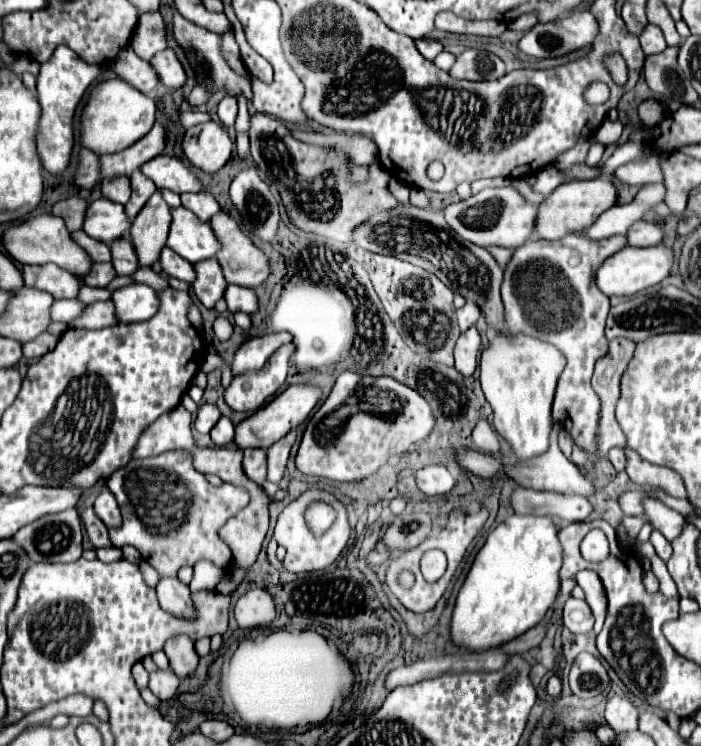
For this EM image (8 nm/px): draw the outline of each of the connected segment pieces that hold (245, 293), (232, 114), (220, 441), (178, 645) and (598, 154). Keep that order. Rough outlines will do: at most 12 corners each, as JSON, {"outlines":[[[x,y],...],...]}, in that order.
{"outlines":[[[228,285],[224,299],[230,313],[258,309],[256,293]],[[224,97],[218,103],[218,117],[224,127],[234,127],[238,115],[236,99]],[[228,417],[212,427],[214,445],[228,447],[234,441],[234,425]],[[186,635],[166,641],[164,653],[180,679],[198,667],[198,653]],[[592,141],[588,151],[586,165],[598,167],[604,145]]]}

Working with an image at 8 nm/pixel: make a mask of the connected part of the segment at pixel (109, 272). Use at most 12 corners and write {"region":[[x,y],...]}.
{"region":[[92,263],[88,287],[106,287],[116,277],[112,263]]}

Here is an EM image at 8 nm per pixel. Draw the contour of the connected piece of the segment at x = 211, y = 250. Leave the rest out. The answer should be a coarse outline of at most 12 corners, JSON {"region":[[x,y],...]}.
{"region":[[170,209],[166,245],[190,263],[210,259],[220,243],[208,223]]}

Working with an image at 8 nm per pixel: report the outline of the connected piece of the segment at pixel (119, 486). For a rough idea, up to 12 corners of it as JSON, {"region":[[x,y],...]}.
{"region":[[188,451],[110,475],[136,547],[160,577],[232,565],[218,529],[250,495],[212,487]]}

